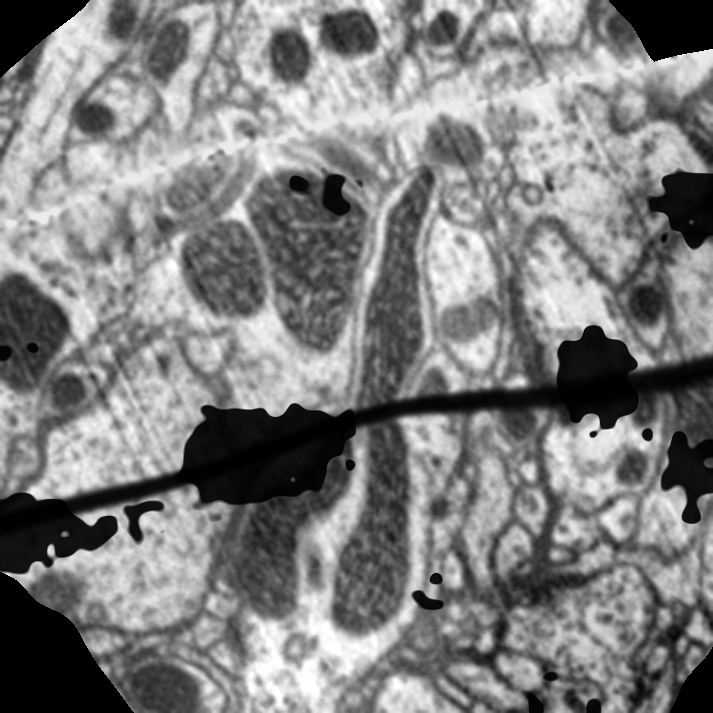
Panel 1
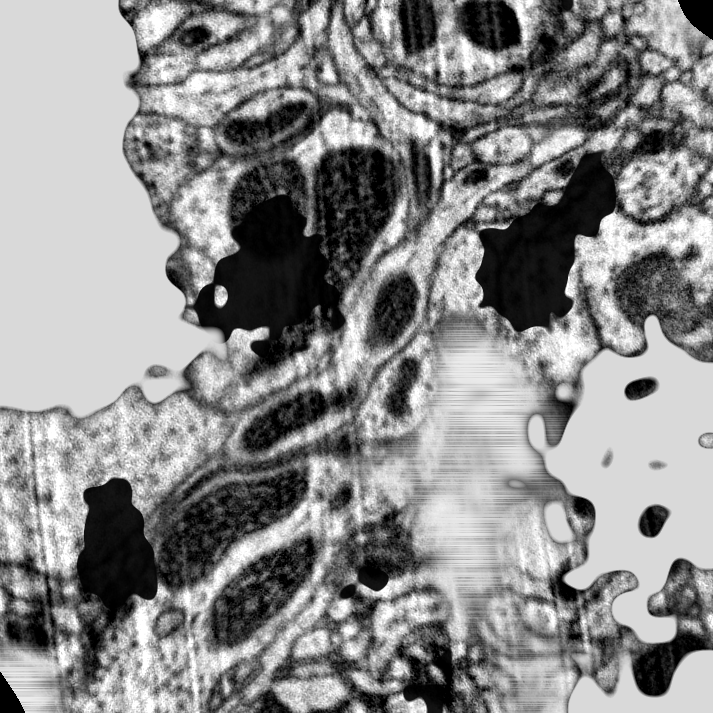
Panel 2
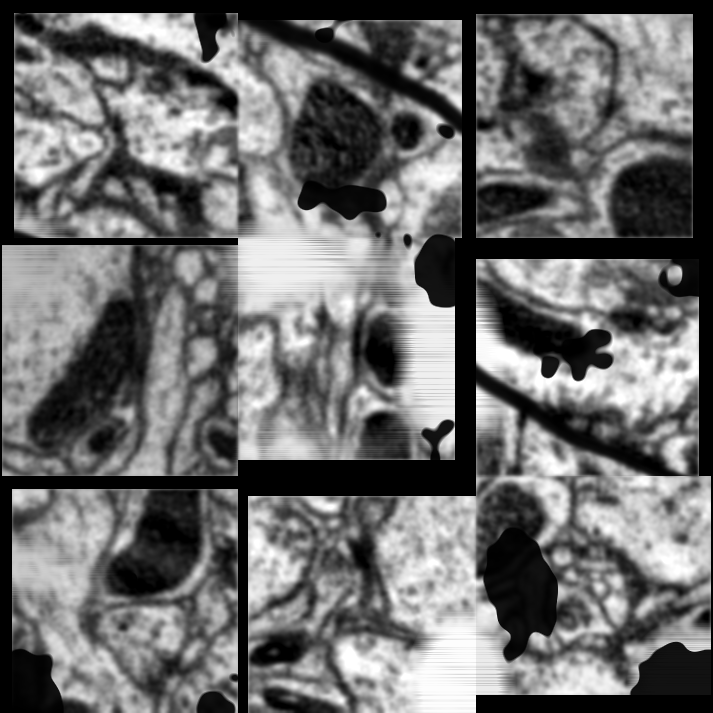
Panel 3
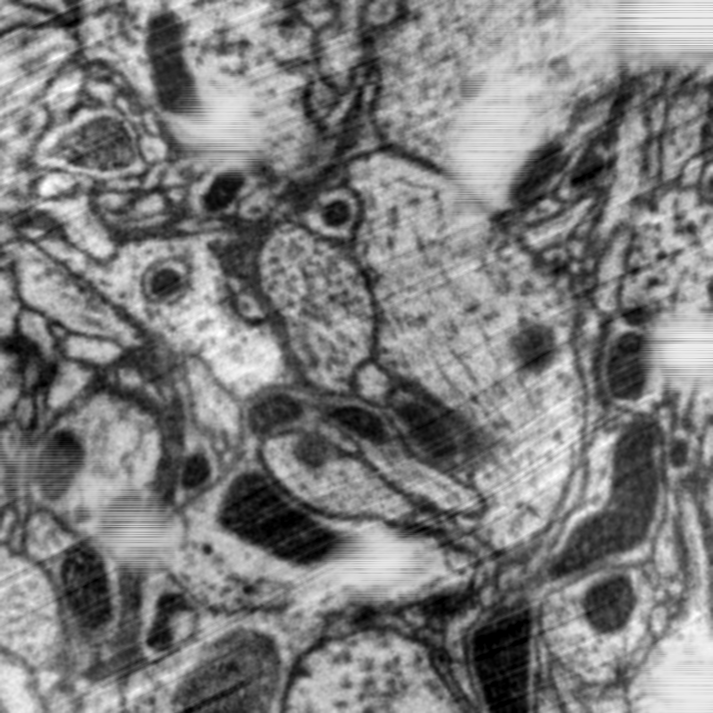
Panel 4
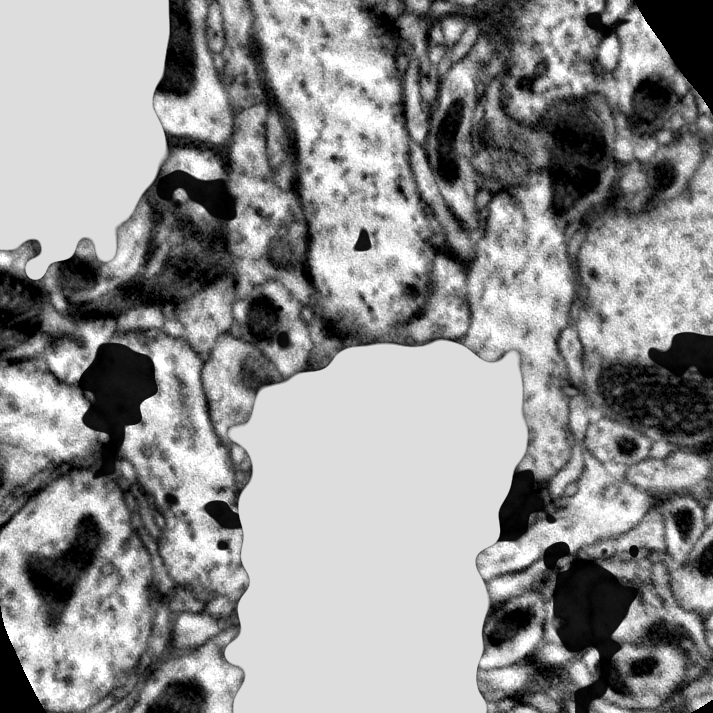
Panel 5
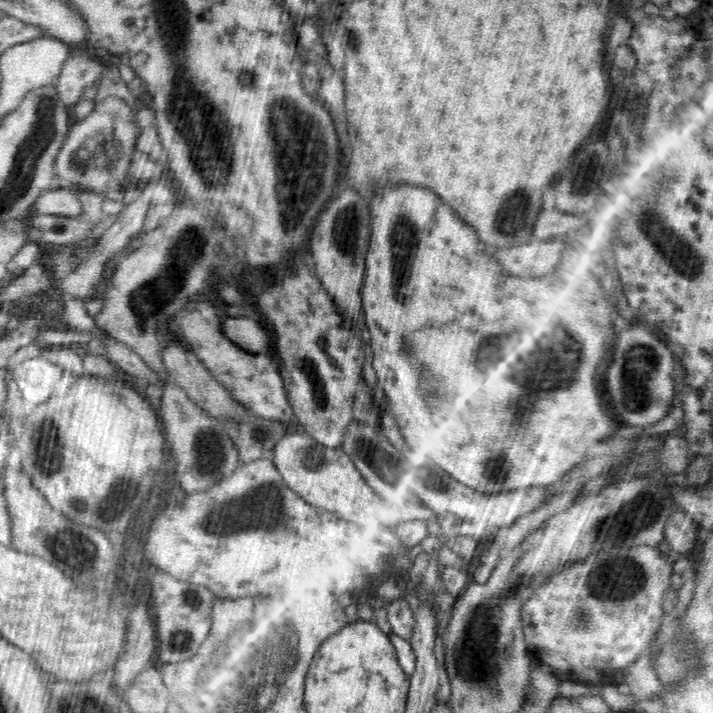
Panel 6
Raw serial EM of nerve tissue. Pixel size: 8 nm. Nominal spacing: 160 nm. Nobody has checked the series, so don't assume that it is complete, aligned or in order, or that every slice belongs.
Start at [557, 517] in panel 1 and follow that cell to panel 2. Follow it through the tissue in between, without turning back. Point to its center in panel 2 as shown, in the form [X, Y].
[504, 618]

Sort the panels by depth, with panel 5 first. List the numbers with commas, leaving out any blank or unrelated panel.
5, 3, 4, 6, 2, 1

